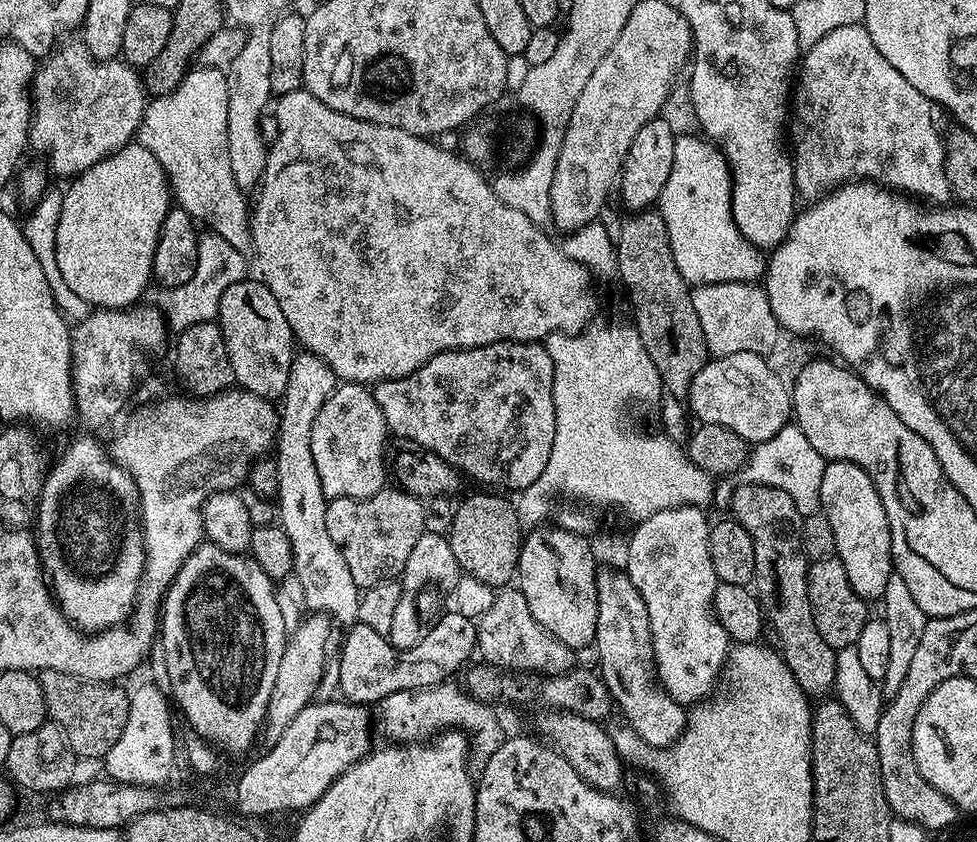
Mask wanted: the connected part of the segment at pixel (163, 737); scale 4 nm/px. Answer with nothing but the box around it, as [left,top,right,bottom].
[102,682,178,786]

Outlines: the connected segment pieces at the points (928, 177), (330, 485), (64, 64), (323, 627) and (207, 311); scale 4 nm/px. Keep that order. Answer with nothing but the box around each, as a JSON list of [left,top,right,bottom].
[[790,23,952,206],[310,383,389,500],[28,39,146,178],[262,614,334,746],[145,231,247,332]]

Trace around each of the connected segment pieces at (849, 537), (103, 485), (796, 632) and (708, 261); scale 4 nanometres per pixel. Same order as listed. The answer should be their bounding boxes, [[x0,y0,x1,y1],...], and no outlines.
[[820,460,894,602],[34,436,144,634],[730,483,837,698],[658,135,766,286]]

